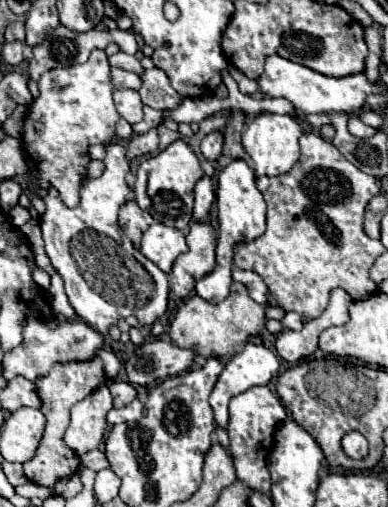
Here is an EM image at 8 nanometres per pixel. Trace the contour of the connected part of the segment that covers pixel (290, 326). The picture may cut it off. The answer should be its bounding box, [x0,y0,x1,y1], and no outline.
[282,312,304,330]

